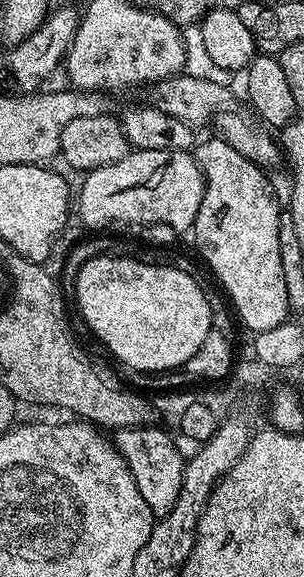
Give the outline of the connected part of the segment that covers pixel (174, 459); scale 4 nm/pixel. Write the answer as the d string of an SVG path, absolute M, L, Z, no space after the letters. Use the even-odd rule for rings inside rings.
M162 426L148 428L124 428L113 437L112 443L124 458L128 470L132 470L132 478L136 482L136 490L140 490L140 498L148 502L155 517L167 516L176 506L176 498L180 498L180 486L184 478L186 460L174 440L162 429Z

